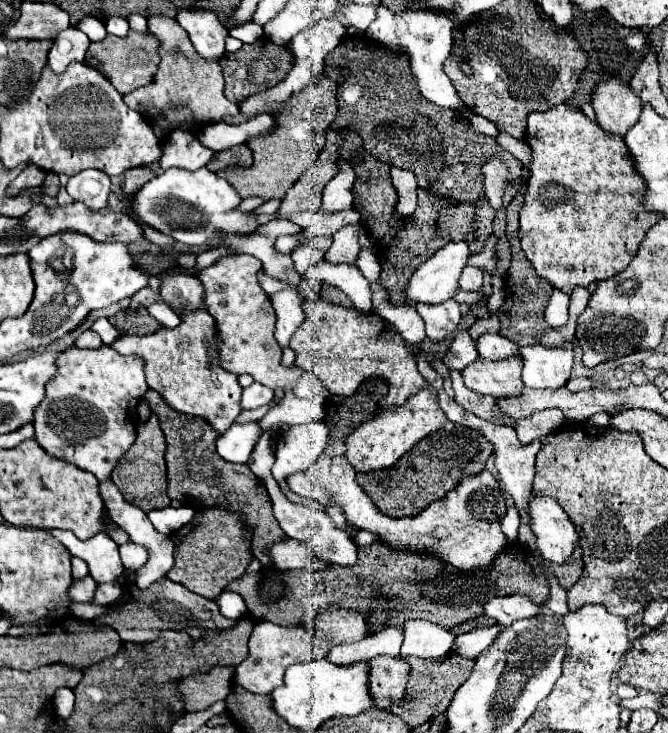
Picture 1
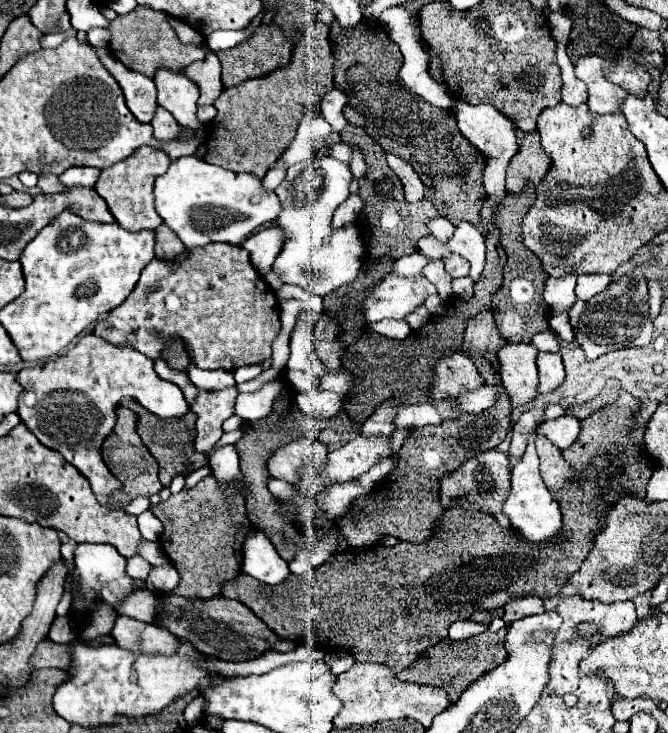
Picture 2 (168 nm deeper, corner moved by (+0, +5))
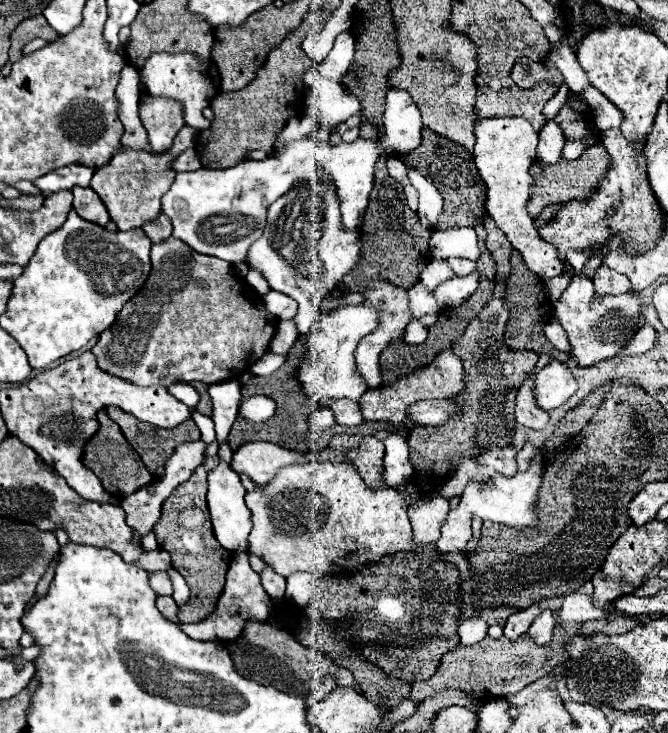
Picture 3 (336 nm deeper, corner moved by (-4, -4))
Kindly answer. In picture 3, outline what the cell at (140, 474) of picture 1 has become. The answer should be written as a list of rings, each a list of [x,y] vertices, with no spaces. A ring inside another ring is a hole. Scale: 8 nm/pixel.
[[[100,410],[96,414],[96,418],[98,418],[100,428],[84,446],[84,452],[82,452],[84,466],[90,468],[100,478],[100,482],[104,484],[104,490],[110,492],[112,496],[120,496],[122,498],[122,496],[128,496],[128,494],[136,492],[136,488],[148,486],[150,480],[152,480],[152,474],[142,464],[142,460],[136,454],[136,450],[124,440],[120,428],[116,428],[116,424],[108,418],[106,410]]]

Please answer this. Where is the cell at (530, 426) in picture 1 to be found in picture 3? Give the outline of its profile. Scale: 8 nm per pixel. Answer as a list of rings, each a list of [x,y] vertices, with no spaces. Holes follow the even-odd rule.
[[[526,442],[526,446],[518,452],[518,456],[516,456],[516,462],[518,462],[518,470],[526,470],[528,468],[528,464],[530,464],[530,458],[536,454],[536,450],[532,448],[532,444],[530,442]]]

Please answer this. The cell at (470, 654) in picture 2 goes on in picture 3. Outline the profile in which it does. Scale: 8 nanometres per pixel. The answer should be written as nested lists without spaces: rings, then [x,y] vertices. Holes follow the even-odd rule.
[[[608,616],[604,620],[592,620],[592,622],[566,622],[566,624],[556,624],[554,626],[554,634],[552,634],[552,642],[548,646],[540,646],[536,644],[528,634],[524,634],[520,640],[508,640],[506,636],[502,638],[490,638],[486,636],[482,642],[474,644],[474,646],[458,646],[454,652],[444,654],[440,668],[436,670],[436,674],[426,680],[426,682],[416,682],[410,688],[410,698],[416,702],[426,700],[428,696],[432,696],[434,692],[438,692],[440,688],[458,688],[458,690],[466,690],[472,692],[476,696],[496,696],[496,698],[504,698],[508,694],[520,692],[524,686],[540,680],[546,674],[552,674],[554,666],[562,664],[568,660],[568,656],[564,654],[564,640],[568,640],[568,636],[574,634],[582,634],[582,636],[592,636],[592,634],[624,634],[632,628],[636,628],[640,624],[638,618],[630,618],[630,616]]]

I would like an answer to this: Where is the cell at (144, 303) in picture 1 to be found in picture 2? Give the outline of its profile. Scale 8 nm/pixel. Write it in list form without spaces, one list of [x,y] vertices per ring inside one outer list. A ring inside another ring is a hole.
[[[210,243],[208,247],[190,249],[188,259],[184,263],[168,263],[160,259],[152,259],[148,267],[142,271],[142,277],[136,289],[118,305],[108,317],[100,319],[94,327],[94,335],[108,339],[110,343],[132,343],[140,353],[150,359],[160,357],[162,353],[162,337],[180,337],[190,343],[192,359],[200,369],[224,369],[234,371],[244,365],[264,365],[272,357],[272,343],[282,329],[278,301],[274,291],[266,281],[262,281],[260,273],[250,261],[250,253],[242,247],[234,247],[228,243]]]

